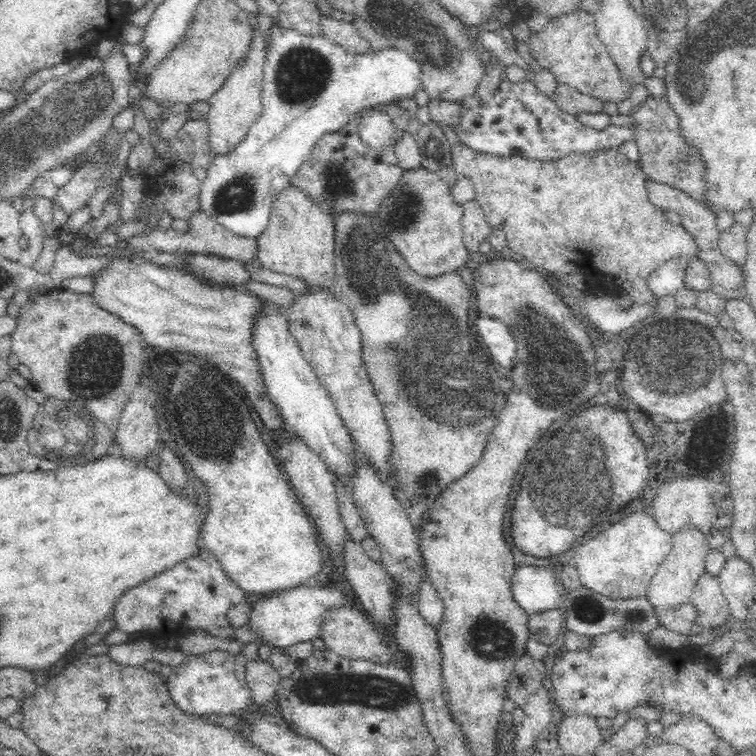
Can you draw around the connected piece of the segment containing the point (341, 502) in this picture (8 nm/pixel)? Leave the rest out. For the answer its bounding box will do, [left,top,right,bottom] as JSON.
[337,482,368,544]

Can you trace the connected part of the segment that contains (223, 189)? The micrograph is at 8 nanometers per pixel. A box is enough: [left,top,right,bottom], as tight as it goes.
[195,28,425,237]

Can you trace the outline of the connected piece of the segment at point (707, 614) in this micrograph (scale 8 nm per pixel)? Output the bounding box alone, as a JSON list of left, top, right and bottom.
[689,570,733,631]

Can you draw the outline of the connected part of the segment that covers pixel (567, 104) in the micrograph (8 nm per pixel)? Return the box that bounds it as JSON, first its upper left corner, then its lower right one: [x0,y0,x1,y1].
[550,80,603,114]

